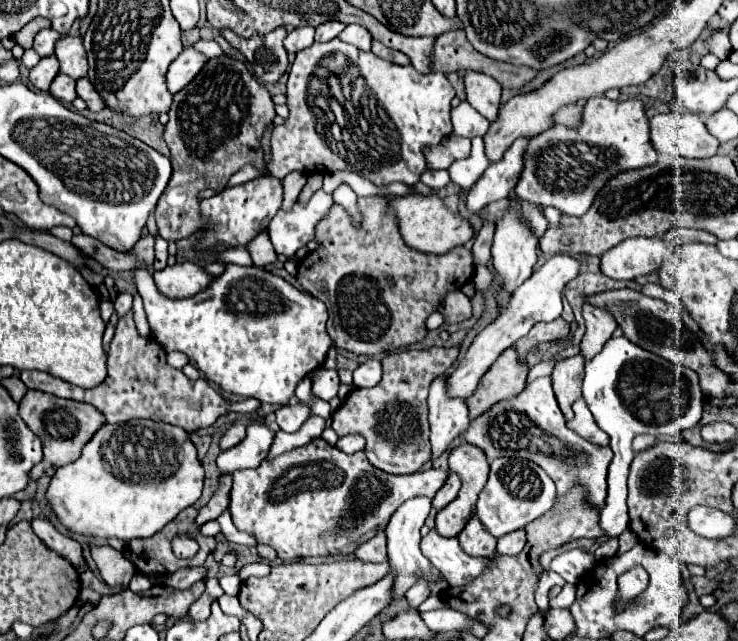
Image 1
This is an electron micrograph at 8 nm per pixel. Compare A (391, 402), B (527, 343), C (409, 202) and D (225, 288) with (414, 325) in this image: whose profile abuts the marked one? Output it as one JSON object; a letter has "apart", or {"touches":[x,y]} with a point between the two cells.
{"A":{"touches":[398,350]},"B":"apart","C":{"touches":[406,243]},"D":{"touches":[327,313]}}

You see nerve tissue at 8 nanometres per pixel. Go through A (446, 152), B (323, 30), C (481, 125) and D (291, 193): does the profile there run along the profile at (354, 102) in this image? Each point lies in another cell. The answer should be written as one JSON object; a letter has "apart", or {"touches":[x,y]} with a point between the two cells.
{"A":{"touches":[434,146]},"B":{"touches":[325,41]},"C":{"touches":[451,122]},"D":{"touches":[294,171]}}

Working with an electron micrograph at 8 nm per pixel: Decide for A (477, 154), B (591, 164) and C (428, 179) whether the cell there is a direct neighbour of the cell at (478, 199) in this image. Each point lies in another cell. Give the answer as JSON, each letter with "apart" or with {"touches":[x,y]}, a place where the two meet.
{"A":{"touches":[479,176]},"B":{"touches":[522,166]},"C":"apart"}

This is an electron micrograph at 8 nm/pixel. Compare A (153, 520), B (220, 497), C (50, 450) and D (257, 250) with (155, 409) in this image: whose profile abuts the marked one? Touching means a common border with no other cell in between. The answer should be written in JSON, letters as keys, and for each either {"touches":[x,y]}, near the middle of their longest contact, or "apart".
{"A":{"touches":[151,419]},"B":"apart","C":{"touches":[72,400]},"D":"apart"}

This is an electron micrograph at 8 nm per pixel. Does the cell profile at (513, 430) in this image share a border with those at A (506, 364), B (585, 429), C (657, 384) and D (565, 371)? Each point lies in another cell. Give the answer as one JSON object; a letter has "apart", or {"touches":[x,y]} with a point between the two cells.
{"A":{"touches":[498,403]},"B":{"touches":[583,436]},"C":{"touches":[606,476]},"D":{"touches":[556,400]}}

